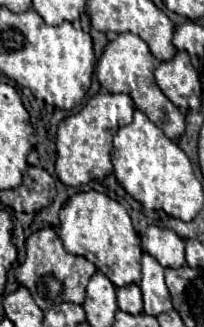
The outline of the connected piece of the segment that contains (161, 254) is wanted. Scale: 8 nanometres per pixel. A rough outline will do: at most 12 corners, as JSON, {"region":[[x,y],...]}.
{"region":[[150,225],[142,251],[162,267],[182,267],[184,241],[172,229]]}

